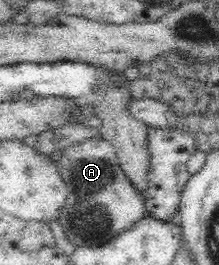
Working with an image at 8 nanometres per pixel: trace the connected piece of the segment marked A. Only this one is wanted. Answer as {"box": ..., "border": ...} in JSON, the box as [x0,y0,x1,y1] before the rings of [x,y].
{"box":[56,137,148,247],"border":[[[96,137],[80,141],[61,152],[62,158],[56,167],[69,194],[58,222],[64,225],[66,237],[75,247],[102,245],[148,215],[145,198],[136,192],[136,188],[126,178],[108,140]]]}

